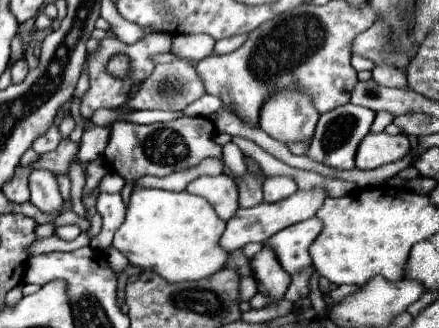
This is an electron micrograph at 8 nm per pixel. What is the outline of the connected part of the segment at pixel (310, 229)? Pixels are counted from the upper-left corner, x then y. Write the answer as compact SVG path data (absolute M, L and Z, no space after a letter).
M308 218L300 224L292 224L292 226L280 230L272 238L268 238L268 242L264 246L276 254L280 266L288 274L296 274L302 268L312 264L308 246L316 240L320 230L322 230L322 222L318 218Z

